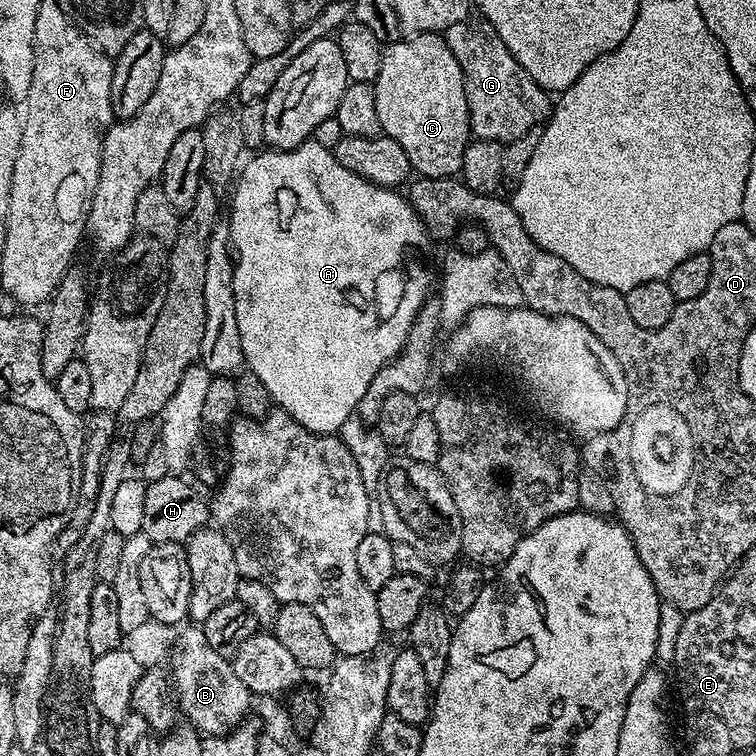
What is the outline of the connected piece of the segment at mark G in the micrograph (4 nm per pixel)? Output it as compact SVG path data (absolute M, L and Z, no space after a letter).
M469 18L454 22L454 26L447 28L442 35L464 71L470 124L475 139L497 140L506 145L514 138L522 138L526 130L541 127L552 115L553 97L538 86L522 66L518 66L506 42L498 38L498 30L494 30L487 20Z

